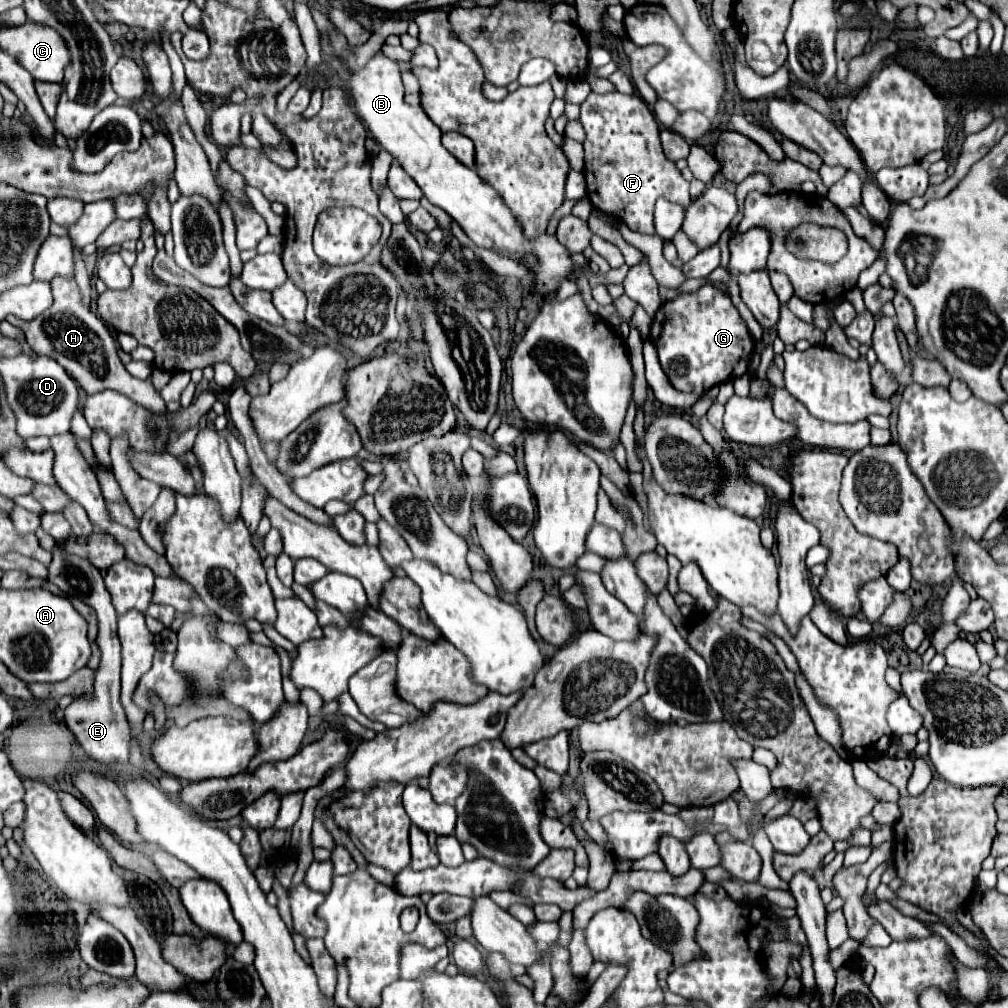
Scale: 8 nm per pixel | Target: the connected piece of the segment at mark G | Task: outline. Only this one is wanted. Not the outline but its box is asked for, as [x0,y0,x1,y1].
[651,285,755,395]

